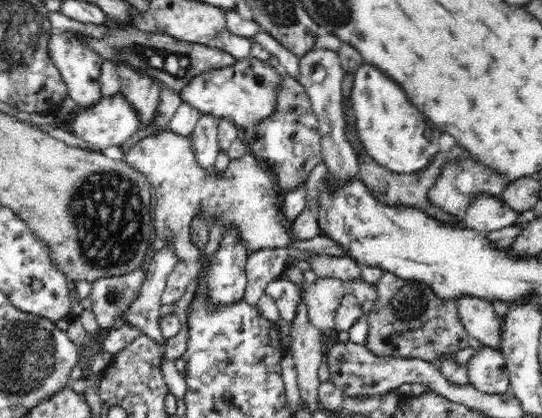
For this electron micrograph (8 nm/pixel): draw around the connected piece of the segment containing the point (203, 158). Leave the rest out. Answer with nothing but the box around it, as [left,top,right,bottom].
[191,113,218,171]

